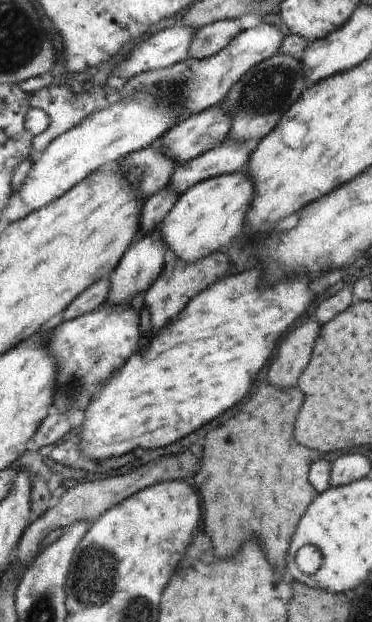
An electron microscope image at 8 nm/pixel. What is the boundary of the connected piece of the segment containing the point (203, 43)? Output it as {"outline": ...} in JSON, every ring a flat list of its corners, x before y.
{"outline":[[238,19,219,21,196,30,188,53,191,58,208,59,221,52,241,34,242,26]]}

